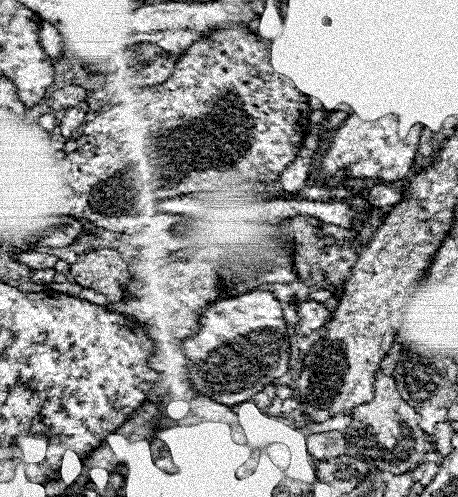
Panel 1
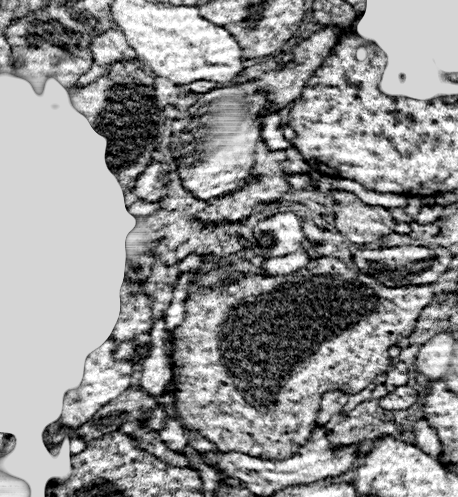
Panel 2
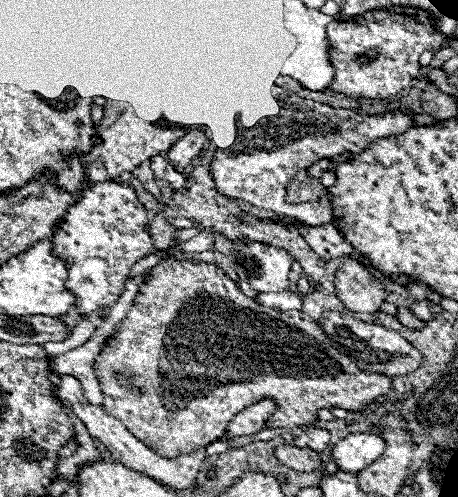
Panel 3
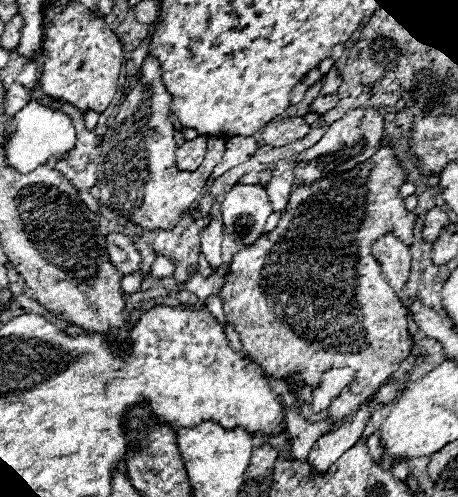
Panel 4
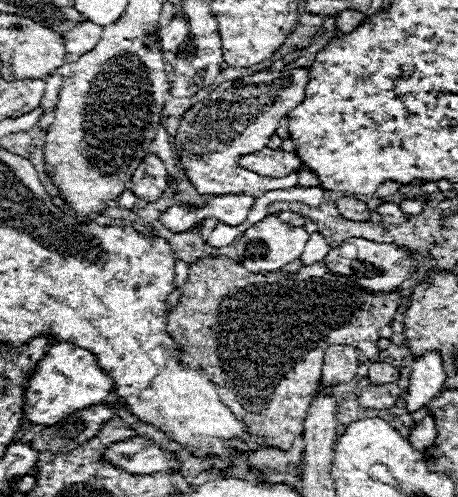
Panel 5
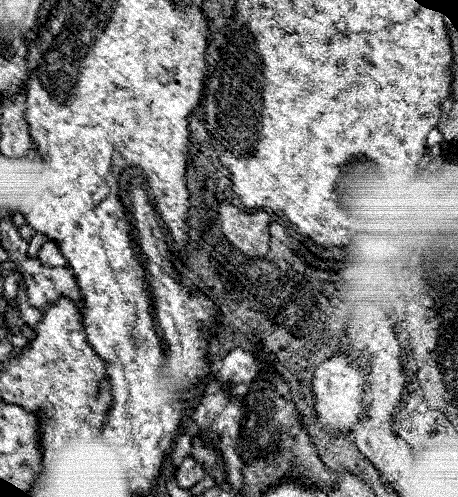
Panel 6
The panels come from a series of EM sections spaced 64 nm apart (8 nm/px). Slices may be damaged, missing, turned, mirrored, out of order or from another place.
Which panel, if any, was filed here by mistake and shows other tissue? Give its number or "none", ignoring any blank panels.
6

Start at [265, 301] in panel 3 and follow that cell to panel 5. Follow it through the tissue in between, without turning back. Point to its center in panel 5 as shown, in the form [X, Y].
[318, 247]

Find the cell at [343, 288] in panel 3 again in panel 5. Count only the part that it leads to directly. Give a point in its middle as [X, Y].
[356, 211]

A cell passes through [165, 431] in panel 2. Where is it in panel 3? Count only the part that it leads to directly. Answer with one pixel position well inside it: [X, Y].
[181, 473]

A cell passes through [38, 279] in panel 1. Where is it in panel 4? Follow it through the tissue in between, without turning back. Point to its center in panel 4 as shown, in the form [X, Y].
[331, 81]

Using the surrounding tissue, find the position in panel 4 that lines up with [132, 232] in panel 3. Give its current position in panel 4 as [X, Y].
[193, 337]

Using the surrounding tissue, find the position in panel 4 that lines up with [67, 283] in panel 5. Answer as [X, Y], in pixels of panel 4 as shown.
[140, 386]

